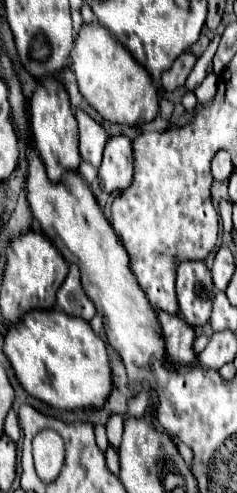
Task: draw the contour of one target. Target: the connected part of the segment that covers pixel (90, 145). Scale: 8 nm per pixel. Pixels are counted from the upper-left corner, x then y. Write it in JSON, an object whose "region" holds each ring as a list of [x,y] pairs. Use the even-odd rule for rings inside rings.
{"region":[[[79,110],[79,112],[75,112],[75,116],[77,116],[77,124],[79,124],[79,150],[81,150],[81,158],[85,162],[89,162],[91,166],[99,168],[101,166],[103,148],[105,148],[109,136],[103,130],[103,126],[99,126],[85,112]]]}

